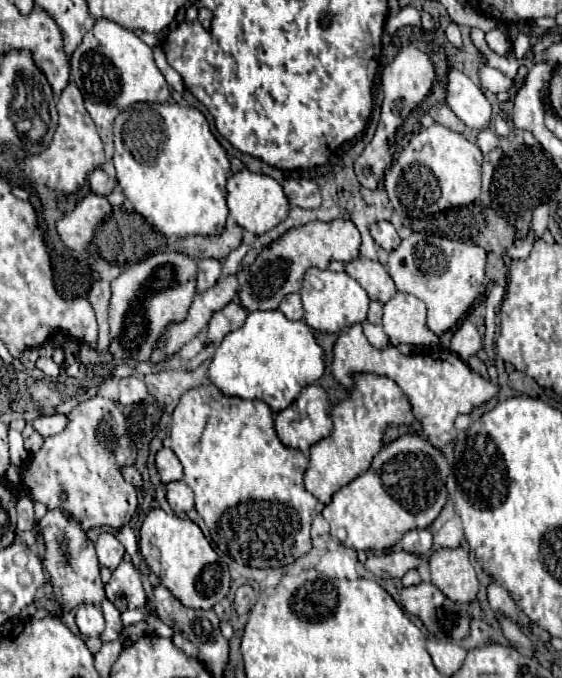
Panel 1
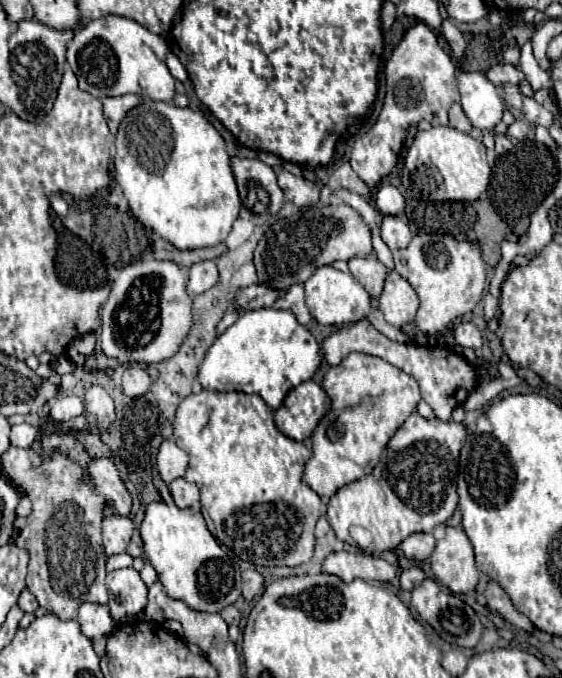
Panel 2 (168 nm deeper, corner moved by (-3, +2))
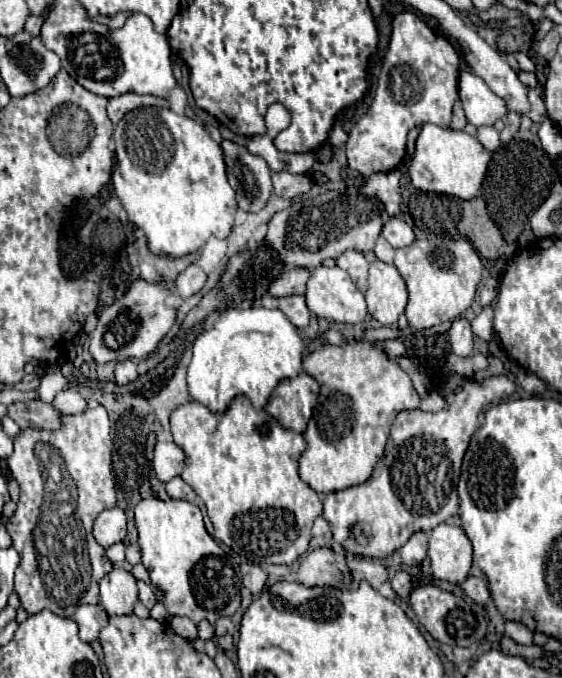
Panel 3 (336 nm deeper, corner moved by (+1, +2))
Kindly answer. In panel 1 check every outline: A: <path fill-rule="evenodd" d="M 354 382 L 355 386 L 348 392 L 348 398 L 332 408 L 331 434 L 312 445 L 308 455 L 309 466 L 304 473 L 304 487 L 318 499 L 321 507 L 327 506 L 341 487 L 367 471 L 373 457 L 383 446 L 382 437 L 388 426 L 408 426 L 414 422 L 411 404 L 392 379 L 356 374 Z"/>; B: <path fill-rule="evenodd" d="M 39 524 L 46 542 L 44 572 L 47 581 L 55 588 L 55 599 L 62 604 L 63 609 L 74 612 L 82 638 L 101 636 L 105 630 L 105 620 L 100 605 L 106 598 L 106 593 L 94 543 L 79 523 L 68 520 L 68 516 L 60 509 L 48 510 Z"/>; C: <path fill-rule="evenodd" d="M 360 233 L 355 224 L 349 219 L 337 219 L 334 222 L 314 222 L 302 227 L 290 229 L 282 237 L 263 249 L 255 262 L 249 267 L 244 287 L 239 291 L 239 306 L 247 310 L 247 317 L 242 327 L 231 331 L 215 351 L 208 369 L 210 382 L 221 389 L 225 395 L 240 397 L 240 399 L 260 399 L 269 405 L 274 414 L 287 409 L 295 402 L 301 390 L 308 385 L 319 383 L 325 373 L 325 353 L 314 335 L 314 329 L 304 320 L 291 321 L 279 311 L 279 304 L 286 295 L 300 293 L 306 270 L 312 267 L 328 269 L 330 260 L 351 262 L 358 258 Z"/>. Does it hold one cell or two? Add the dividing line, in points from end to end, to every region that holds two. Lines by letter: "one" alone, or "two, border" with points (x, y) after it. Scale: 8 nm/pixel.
A: one
B: two, border (99, 606), (89, 602), (82, 602), (75, 608), (75, 612)
C: two, border (277, 308), (253, 310), (248, 313)

